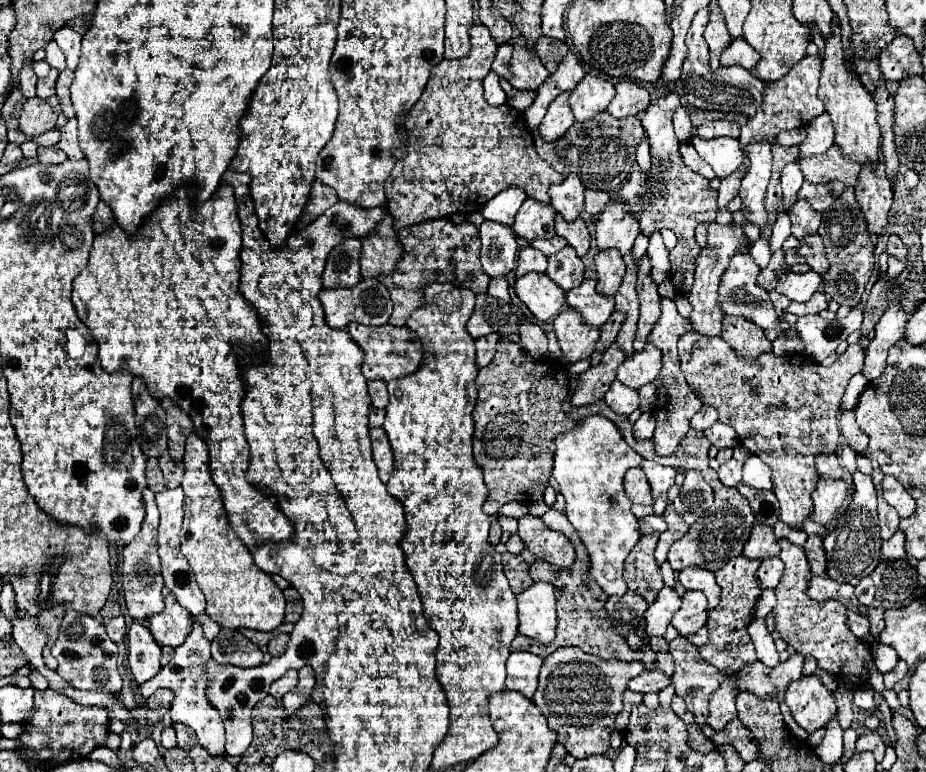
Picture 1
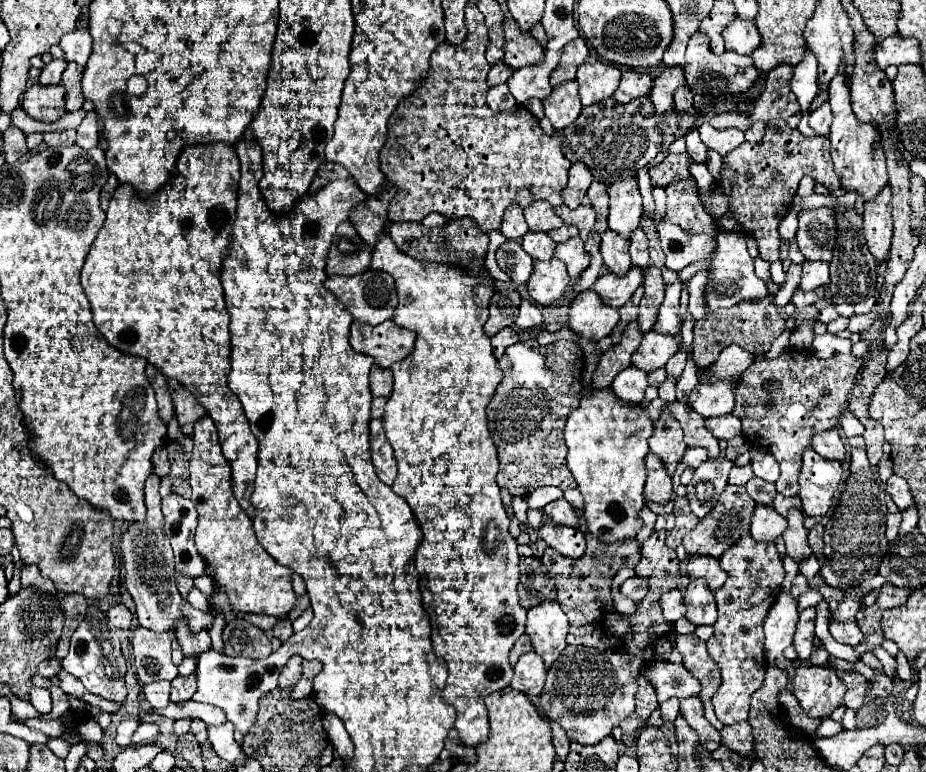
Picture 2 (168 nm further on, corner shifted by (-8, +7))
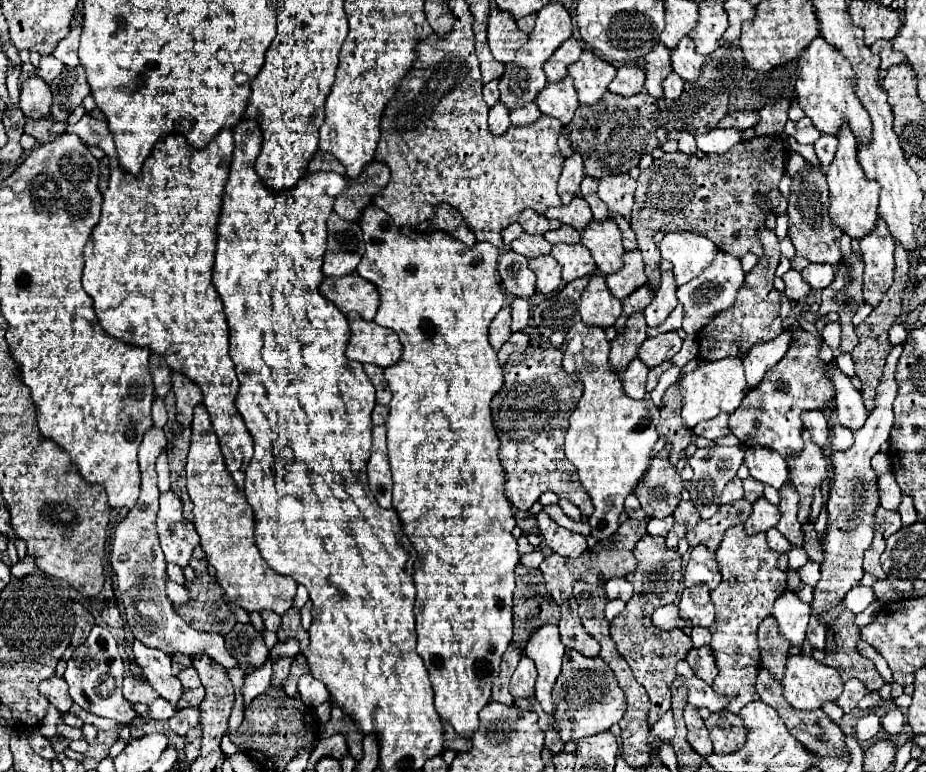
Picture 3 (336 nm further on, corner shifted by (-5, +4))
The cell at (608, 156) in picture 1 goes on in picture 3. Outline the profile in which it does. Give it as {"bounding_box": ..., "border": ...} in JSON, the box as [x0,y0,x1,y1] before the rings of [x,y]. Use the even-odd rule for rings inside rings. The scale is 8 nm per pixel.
{"bounding_box":[558,45,744,179],"border":[[[720,45],[704,63],[704,71],[700,71],[700,79],[696,83],[686,83],[680,99],[668,103],[668,99],[652,99],[646,93],[636,93],[632,97],[604,93],[600,103],[596,105],[580,105],[572,123],[562,129],[558,137],[558,147],[564,157],[574,151],[584,159],[586,175],[596,179],[604,175],[628,173],[638,165],[644,153],[652,153],[654,147],[662,147],[668,139],[678,139],[678,133],[688,131],[692,135],[700,135],[704,131],[716,129],[718,121],[726,115],[730,105],[730,93],[738,87],[744,77],[744,53],[738,45]]]}

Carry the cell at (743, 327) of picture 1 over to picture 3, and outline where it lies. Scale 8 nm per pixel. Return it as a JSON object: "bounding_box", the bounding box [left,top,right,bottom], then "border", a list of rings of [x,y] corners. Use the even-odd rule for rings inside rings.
{"bounding_box":[682,227,784,373],"border":[[[764,227],[758,231],[758,237],[764,245],[764,255],[756,263],[756,267],[746,275],[744,287],[740,287],[736,301],[732,307],[724,309],[714,317],[708,327],[704,327],[698,333],[698,345],[700,345],[700,355],[698,359],[690,361],[682,373],[692,373],[700,361],[712,361],[712,359],[722,359],[722,357],[744,357],[756,343],[766,343],[776,339],[784,327],[780,319],[780,293],[774,289],[774,271],[780,261],[780,243],[774,235],[772,229]]]}

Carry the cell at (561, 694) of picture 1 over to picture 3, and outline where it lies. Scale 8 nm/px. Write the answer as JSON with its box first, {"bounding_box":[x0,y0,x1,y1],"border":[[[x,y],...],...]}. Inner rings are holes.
{"bounding_box":[552,649,626,743],"border":[[[566,649],[562,673],[554,685],[552,699],[554,719],[560,727],[560,737],[564,743],[608,731],[610,725],[624,717],[626,711],[626,699],[614,679],[612,669],[600,657],[584,657],[574,649]]]}

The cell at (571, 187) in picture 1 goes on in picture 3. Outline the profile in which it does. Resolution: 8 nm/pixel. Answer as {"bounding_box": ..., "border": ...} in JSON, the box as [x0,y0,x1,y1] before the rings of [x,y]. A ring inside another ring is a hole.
{"bounding_box":[558,155,584,205],"border":[[[580,155],[566,157],[562,175],[558,179],[558,195],[564,205],[568,205],[572,201],[572,197],[578,193],[582,179],[584,179],[584,165],[582,165]]]}

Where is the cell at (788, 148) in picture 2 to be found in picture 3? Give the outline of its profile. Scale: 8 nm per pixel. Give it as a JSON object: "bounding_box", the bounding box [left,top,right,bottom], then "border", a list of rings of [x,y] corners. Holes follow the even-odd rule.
{"bounding_box":[630,137,786,291],"border":[[[754,137],[748,141],[736,143],[736,147],[732,147],[724,155],[704,155],[702,159],[698,159],[696,155],[686,155],[682,151],[664,153],[646,171],[642,171],[634,193],[636,203],[632,209],[630,227],[638,239],[638,249],[646,265],[648,285],[654,291],[660,285],[660,249],[654,243],[654,235],[670,227],[668,217],[682,217],[682,231],[694,231],[698,235],[712,239],[718,245],[718,249],[724,253],[738,255],[738,259],[742,259],[744,253],[754,253],[760,257],[762,243],[758,239],[758,229],[764,225],[766,213],[754,203],[754,193],[760,191],[760,195],[766,199],[766,193],[778,187],[780,177],[784,175],[784,163],[786,163],[786,151],[780,137]]]}

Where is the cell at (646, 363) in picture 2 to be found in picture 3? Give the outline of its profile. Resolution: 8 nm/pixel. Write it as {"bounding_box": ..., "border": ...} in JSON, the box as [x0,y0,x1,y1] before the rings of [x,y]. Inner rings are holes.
{"bounding_box":[638,331,682,367],"border":[[[668,331],[668,333],[662,333],[658,337],[650,337],[642,343],[640,351],[638,351],[638,357],[648,363],[648,367],[656,367],[660,365],[662,361],[668,361],[672,359],[678,351],[680,351],[680,345],[682,345],[682,339],[678,337],[676,331]]]}

